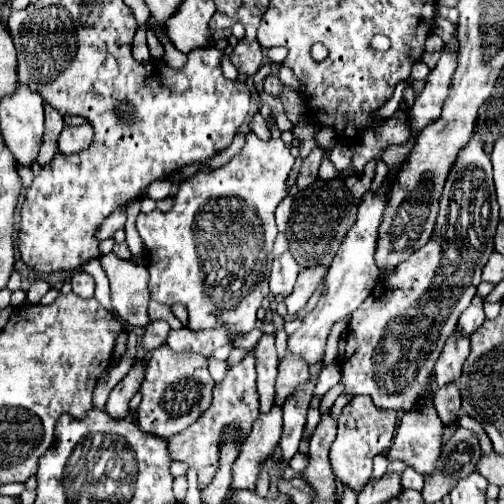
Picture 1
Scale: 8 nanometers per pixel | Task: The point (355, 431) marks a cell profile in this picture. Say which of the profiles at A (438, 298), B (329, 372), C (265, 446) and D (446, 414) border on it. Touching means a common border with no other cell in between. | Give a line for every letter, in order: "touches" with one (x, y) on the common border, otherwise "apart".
A: touches (375, 406)
B: apart
C: apart
D: apart

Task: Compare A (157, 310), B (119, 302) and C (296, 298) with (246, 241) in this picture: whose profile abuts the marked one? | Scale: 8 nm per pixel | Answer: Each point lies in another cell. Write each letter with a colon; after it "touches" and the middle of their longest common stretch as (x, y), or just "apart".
A: touches (160, 302)
B: touches (148, 282)
C: apart

